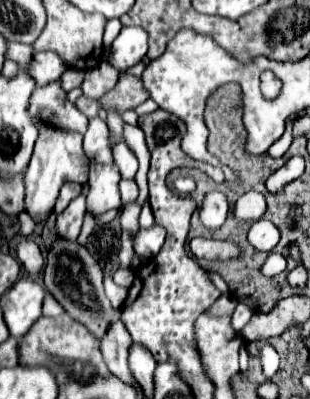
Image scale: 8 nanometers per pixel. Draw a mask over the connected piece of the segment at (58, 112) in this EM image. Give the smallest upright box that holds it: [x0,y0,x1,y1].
[28,81,88,135]

